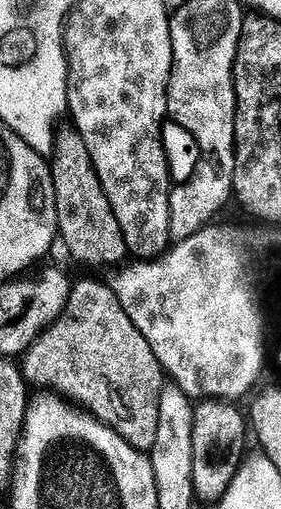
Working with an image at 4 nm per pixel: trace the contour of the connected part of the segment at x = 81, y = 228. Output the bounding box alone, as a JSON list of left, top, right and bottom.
[51,132,130,267]

